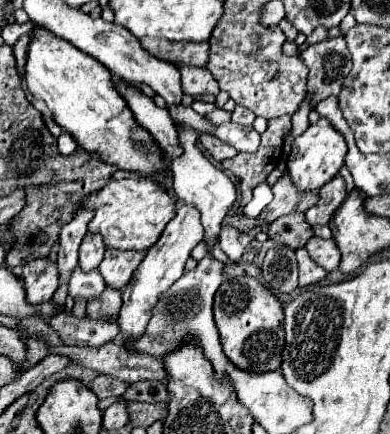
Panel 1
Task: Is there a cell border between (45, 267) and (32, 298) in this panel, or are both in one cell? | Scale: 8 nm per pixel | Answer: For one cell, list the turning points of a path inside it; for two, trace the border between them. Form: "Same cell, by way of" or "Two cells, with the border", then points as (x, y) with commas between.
Same cell, by way of (43, 281)

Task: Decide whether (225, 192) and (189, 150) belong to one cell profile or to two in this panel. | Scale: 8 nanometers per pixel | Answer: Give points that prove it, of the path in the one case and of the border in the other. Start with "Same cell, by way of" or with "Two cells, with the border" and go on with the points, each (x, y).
Same cell, by way of (209, 175)

